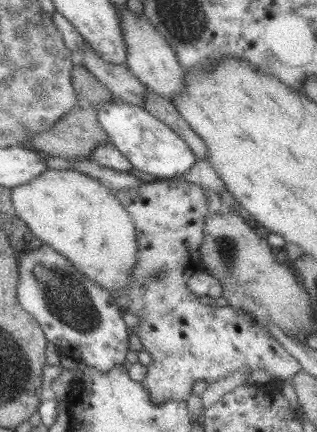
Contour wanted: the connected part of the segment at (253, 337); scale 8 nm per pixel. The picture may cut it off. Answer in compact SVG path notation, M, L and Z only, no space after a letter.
M179 178L160 179L156 182L144 182L130 190L118 190L115 197L130 215L136 229L136 262L129 272L129 283L125 289L115 294L115 303L122 311L126 310L140 318L133 331L138 336L142 349L148 352L151 361L147 364L146 376L142 386L148 391L154 403L167 400L186 401L191 395L194 382L204 380L207 384L218 382L234 372L250 373L252 370L264 370L273 376L276 383L291 378L301 366L292 358L277 340L274 340L266 328L254 324L238 315L228 306L202 304L198 297L189 291L187 280L194 271L201 270L199 248L203 241L203 226L206 215L204 188L197 184L183 182Z

